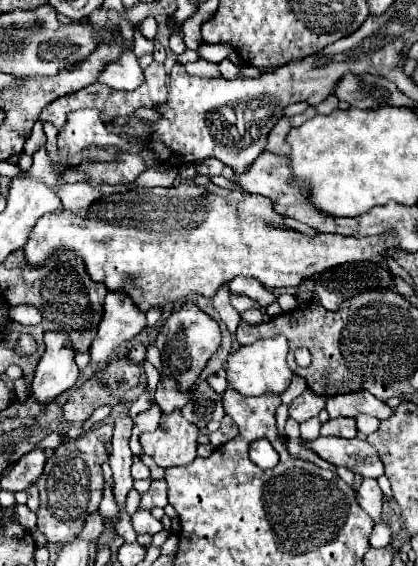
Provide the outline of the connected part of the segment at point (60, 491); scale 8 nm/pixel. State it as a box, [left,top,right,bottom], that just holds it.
[36,424,112,544]

